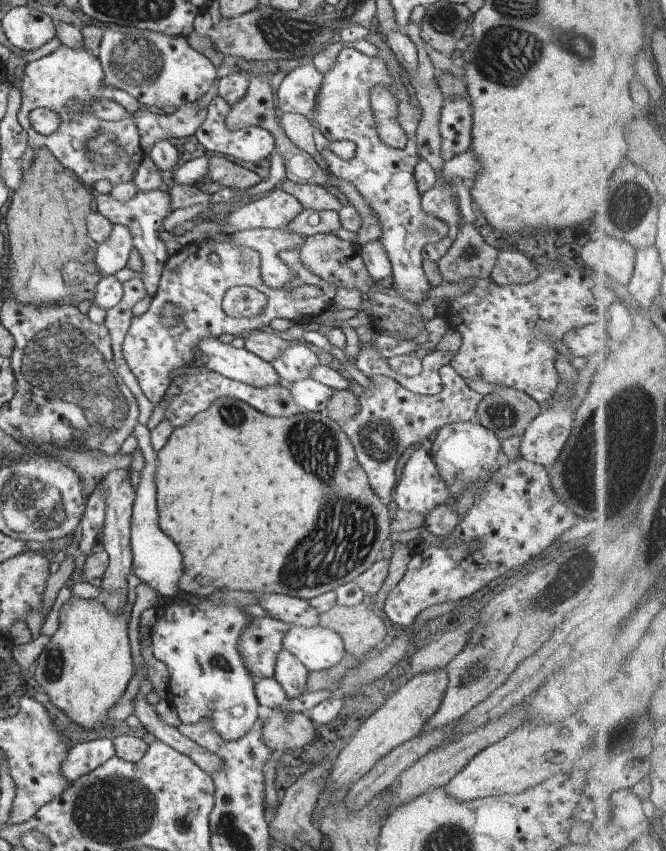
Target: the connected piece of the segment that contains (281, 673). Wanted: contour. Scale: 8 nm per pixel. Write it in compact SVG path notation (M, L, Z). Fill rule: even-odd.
M279 652L274 678L282 685L288 700L298 698L307 688L309 670L291 652Z

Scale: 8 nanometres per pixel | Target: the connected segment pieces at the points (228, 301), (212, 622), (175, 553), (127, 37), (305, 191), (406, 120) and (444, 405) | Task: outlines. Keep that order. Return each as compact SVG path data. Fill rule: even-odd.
M232 287L226 291L222 306L232 318L250 319L259 316L267 306L267 298L255 288Z
M207 598L180 604L174 602L157 618L150 632L153 656L162 661L169 670L170 692L174 694L174 708L185 725L195 725L204 719L210 719L218 727L219 735L227 741L241 739L258 718L258 705L255 695L257 680L246 670L242 657L237 649L238 639L245 626L250 624L252 616L241 610L242 606L215 604Z
M139 422L133 430L138 441L138 448L145 460L145 468L140 473L141 480L135 491L133 513L131 516L131 549L133 563L131 572L147 584L150 589L156 591L161 598L172 599L181 593L179 580L183 576L183 556L176 543L162 532L159 527L159 512L157 509L157 496L155 485L155 470L157 465L157 453L150 444L150 430Z
M134 28L128 32L104 30L96 58L102 65L105 81L126 91L142 107L181 107L204 96L216 80L217 68L206 56L194 50L184 35L170 36Z
M287 178L279 183L284 192L295 196L304 206L304 208L313 208L316 210L339 210L344 206L345 200L336 192L326 186L317 186L313 183L295 183Z
M344 47L339 50L337 60L331 66L331 69L323 74L323 81L317 96L317 104L314 107L312 126L318 128L330 142L335 140L352 140L352 142L355 142L357 151L355 157L351 160L338 157L328 148L324 149L320 153L320 156L327 162L328 172L352 182L379 218L381 222L380 227L383 231L380 240L391 262L391 276L387 283L403 299L411 303L421 304L427 298L427 292L432 287L423 271L423 247L428 243L435 243L444 238L448 234L448 225L444 224L444 221L426 214L421 207L421 194L417 189L417 182L413 172L416 163L420 160L416 150L416 138L417 129L422 125L422 119L420 110L416 110L414 106L418 107L414 97L408 92L404 84L398 83L395 80L380 56L371 57L351 47ZM379 85L386 85L387 89L391 90L394 98L396 98L397 111L399 112L397 121L400 123L408 139L407 145L404 148L399 149L388 146L376 132L377 124L375 123L375 116L371 107L371 90ZM432 228L436 228L436 236L430 235L429 231Z
M448 363L439 370L442 390L437 395L420 396L406 390L394 378L374 375L374 387L365 388L358 399L358 414L342 424L341 429L353 444L357 461L367 472L369 483L379 498L387 503L396 482L398 460L408 446L426 440L432 432L453 422L476 420L477 406L483 395L474 392L455 368Z

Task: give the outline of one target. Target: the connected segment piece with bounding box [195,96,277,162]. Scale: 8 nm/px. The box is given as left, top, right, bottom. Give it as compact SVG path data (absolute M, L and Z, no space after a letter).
M220 96L214 97L207 108L207 117L195 132L196 140L202 152L212 151L240 158L250 162L258 162L262 158L269 158L273 150L276 150L276 142L273 134L262 127L244 127L237 131L228 130L225 120L232 107Z

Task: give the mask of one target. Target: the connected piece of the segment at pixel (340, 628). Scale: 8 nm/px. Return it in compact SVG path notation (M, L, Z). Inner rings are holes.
M367 601L353 607L334 605L327 613L319 615L319 625L337 632L343 640L345 652L354 656L365 656L374 650L386 636L389 622L379 612L372 610Z

